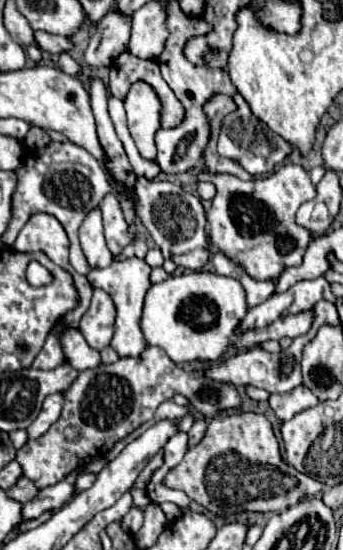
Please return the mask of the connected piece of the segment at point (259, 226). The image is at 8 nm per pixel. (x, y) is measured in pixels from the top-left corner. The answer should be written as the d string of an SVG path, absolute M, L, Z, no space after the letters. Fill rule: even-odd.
M283 165L267 179L241 181L227 173L205 173L205 181L217 187L217 195L207 213L209 237L227 257L241 263L253 279L277 279L289 265L301 265L311 241L311 231L295 223L297 209L315 197L315 185L301 165Z

